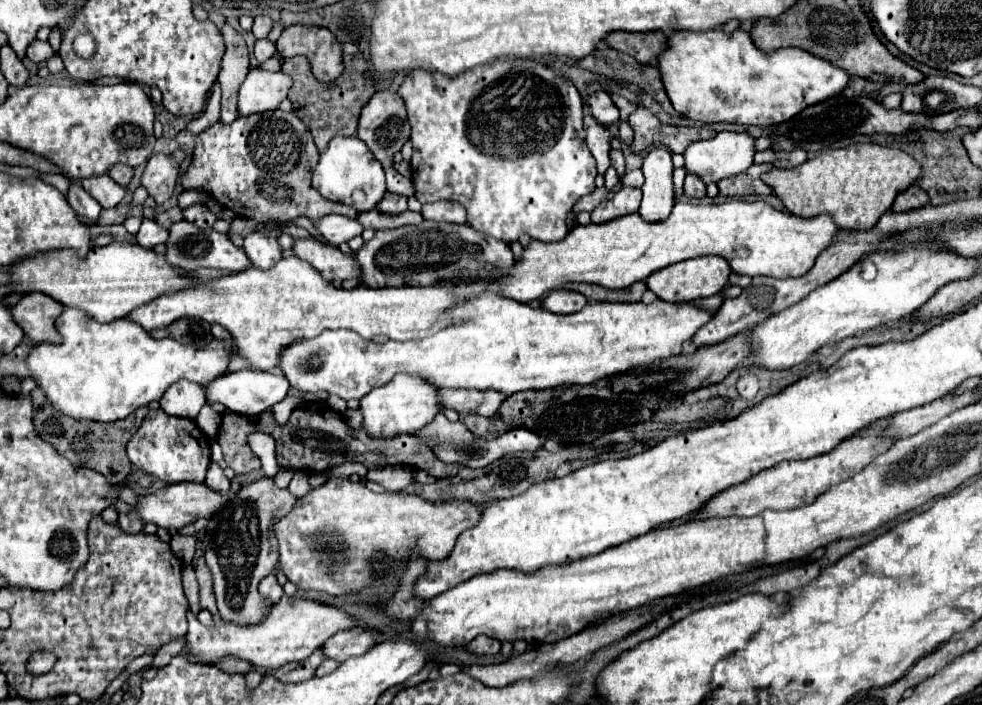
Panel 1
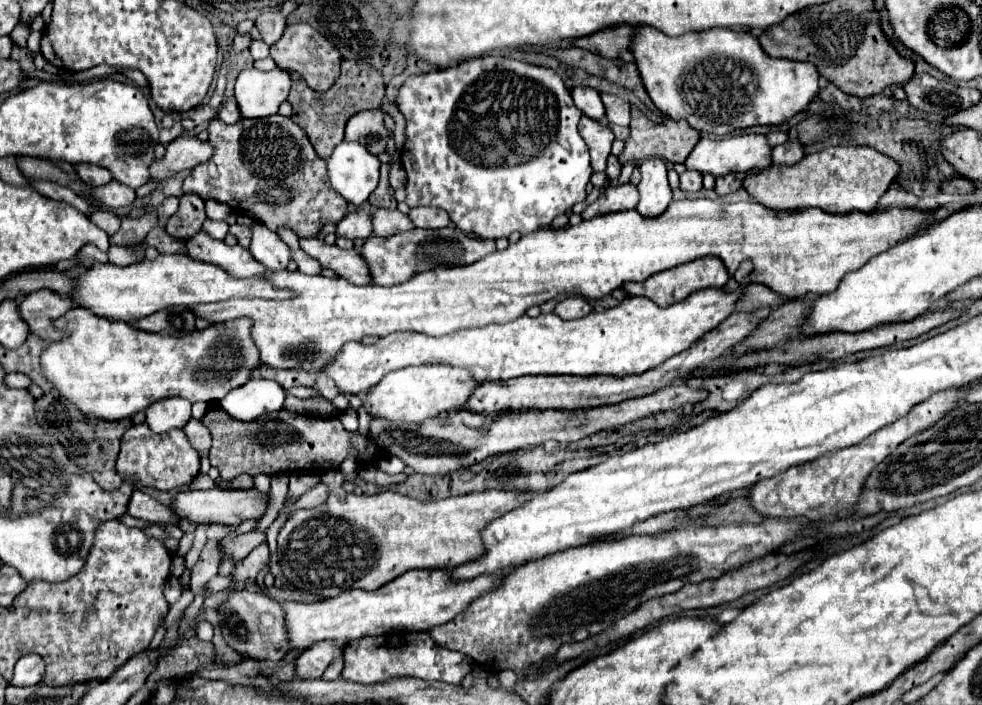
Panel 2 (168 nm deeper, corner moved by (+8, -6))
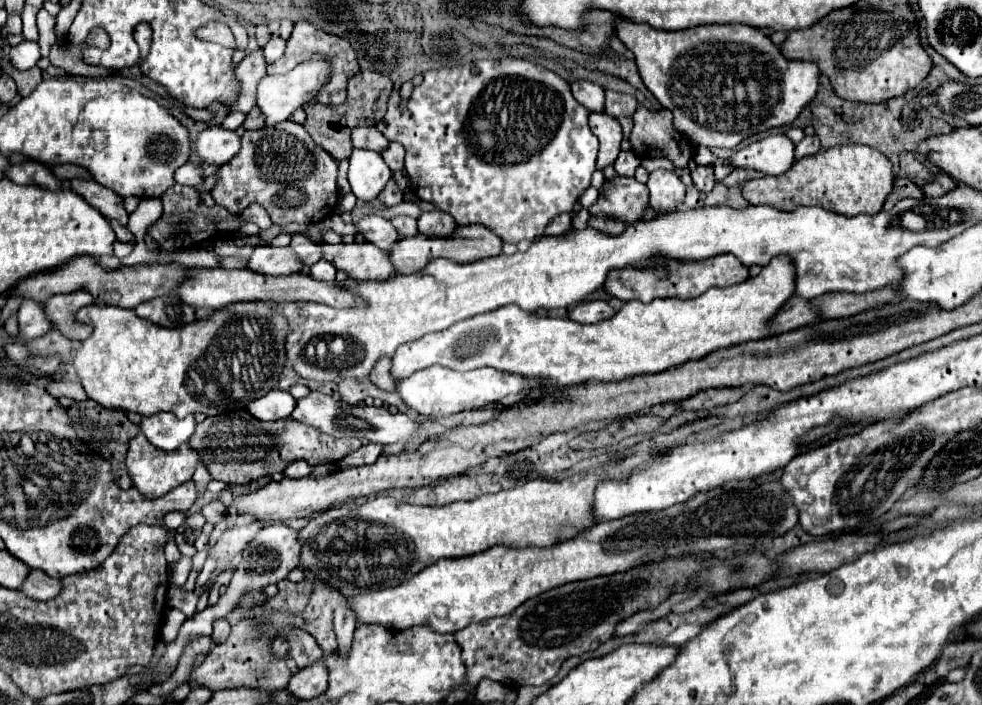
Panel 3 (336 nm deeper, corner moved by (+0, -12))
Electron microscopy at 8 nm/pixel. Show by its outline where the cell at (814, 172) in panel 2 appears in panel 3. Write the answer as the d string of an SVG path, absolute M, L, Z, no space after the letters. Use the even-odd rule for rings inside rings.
M843 144L797 160L783 176L747 180L741 192L749 204L769 204L779 210L821 206L843 216L855 216L879 212L893 190L893 178L893 166L879 150L863 144Z

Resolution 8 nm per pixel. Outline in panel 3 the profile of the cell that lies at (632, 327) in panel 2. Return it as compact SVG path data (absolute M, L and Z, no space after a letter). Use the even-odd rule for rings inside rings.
M773 258L761 270L759 276L749 278L741 284L729 288L711 288L705 294L691 300L657 298L655 302L649 304L631 300L623 304L623 308L613 318L597 324L577 324L569 318L525 314L525 310L519 310L519 306L501 306L499 310L491 310L491 314L477 314L475 318L457 322L447 330L433 332L415 342L403 344L391 358L393 362L391 372L395 378L403 380L413 372L429 368L433 364L441 364L451 370L475 370L475 368L491 366L505 372L539 376L551 382L559 382L557 386L583 384L589 380L613 382L613 380L633 378L639 374L657 374L671 366L679 366L689 360L699 360L713 350L763 338L763 326L767 326L767 318L771 318L771 314L775 314L775 310L779 310L779 306L783 306L783 302L787 302L787 298L793 296L793 290L795 290L795 266L791 266L787 258Z

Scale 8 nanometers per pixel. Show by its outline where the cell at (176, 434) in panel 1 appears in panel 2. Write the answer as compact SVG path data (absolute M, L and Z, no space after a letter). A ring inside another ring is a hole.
M133 424L121 438L121 452L117 458L117 472L125 476L137 476L139 486L153 486L157 490L187 488L199 474L199 454L191 446L183 430L171 430L167 434L155 434L147 424Z

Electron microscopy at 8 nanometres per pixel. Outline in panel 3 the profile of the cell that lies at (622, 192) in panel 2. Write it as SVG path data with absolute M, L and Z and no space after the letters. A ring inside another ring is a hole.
M615 176L599 188L597 202L589 208L593 216L613 216L635 222L649 206L649 190L635 178Z

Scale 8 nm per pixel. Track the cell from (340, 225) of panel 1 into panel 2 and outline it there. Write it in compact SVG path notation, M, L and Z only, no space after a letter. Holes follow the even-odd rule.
M361 210L347 214L337 224L335 236L343 236L343 238L349 238L349 240L355 240L355 238L365 240L365 238L369 238L371 236L371 214L361 212Z

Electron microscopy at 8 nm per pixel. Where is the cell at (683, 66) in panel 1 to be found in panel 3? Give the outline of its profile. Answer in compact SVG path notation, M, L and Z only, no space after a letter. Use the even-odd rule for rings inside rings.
M619 20L615 34L635 54L639 74L649 92L661 102L663 108L673 112L675 130L687 134L695 146L735 148L747 136L787 126L817 94L819 68L813 62L783 58L781 50L765 32L747 24L707 24L667 32L655 30L647 24Z

